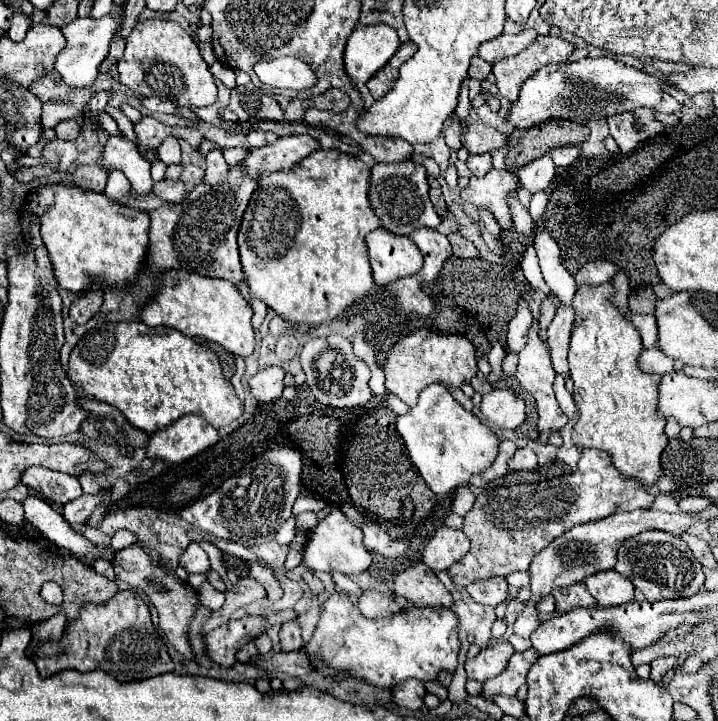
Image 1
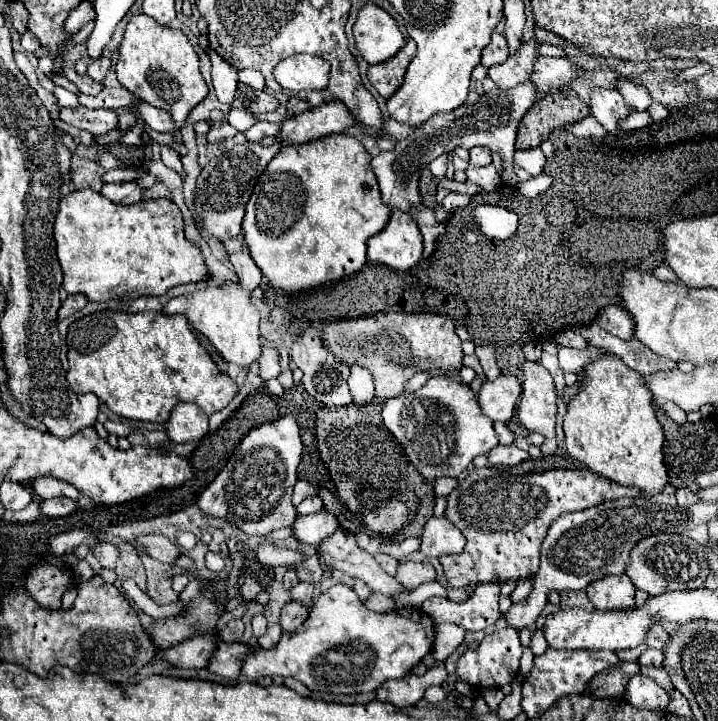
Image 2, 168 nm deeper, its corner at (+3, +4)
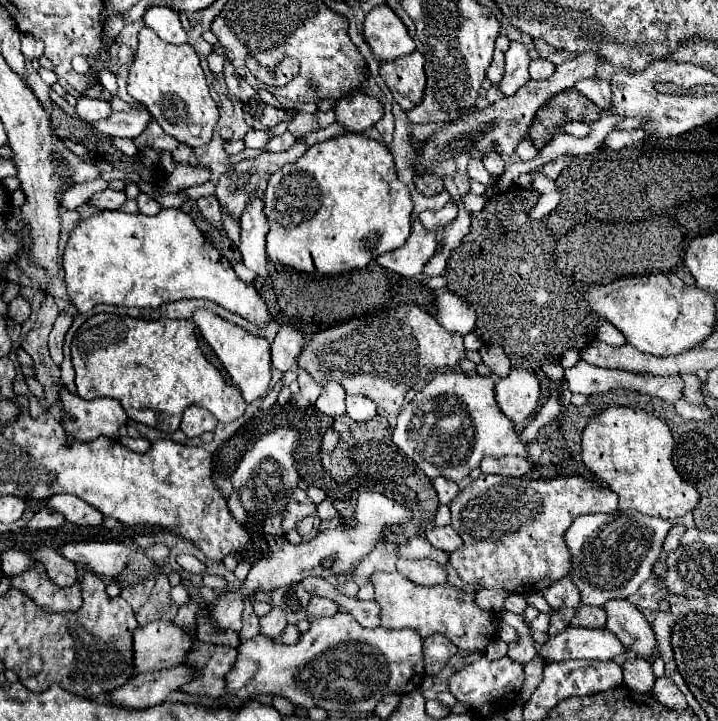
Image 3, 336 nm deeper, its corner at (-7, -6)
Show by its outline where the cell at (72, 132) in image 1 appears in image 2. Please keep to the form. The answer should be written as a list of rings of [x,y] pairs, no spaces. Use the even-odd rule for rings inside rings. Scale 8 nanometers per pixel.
[[[77,108],[77,110],[61,110],[59,114],[61,122],[75,126],[79,130],[87,130],[93,136],[109,134],[117,126],[117,114],[111,110],[89,110],[89,108]]]

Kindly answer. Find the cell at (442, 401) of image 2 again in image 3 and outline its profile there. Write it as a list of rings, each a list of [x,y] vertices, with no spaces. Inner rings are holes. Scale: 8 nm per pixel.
[[[437,372],[435,378],[401,408],[393,442],[425,472],[427,478],[445,476],[453,482],[465,478],[485,456],[517,454],[535,464],[515,432],[515,424],[497,408],[491,376],[465,372]]]

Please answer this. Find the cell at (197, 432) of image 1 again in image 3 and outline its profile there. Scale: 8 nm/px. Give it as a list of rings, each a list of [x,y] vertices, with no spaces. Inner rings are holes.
[[[189,406],[189,408],[183,412],[181,430],[183,430],[185,436],[189,436],[189,438],[195,438],[195,436],[201,436],[203,432],[215,430],[215,426],[217,426],[217,420],[215,420],[213,414],[207,412],[205,408]]]

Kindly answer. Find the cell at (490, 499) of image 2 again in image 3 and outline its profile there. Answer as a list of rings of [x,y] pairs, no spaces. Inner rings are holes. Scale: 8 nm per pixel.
[[[481,474],[465,490],[459,492],[449,508],[451,526],[463,538],[463,546],[451,552],[451,566],[459,572],[461,580],[471,586],[479,582],[483,588],[503,588],[515,594],[531,594],[547,590],[553,582],[561,580],[571,570],[571,552],[563,540],[563,532],[567,532],[571,520],[581,514],[617,512],[617,494],[603,484],[593,484],[593,480],[581,476],[531,480]]]

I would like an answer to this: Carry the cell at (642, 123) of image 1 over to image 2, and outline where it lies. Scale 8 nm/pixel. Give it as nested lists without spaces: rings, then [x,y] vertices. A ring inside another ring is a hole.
[[[593,88],[591,92],[591,114],[611,134],[619,132],[619,120],[627,118],[635,110],[625,104],[623,96],[615,88]]]

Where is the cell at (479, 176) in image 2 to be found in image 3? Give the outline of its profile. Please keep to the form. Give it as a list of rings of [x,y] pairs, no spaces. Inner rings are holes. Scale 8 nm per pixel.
[[[469,160],[469,164],[467,164],[467,172],[469,172],[469,176],[471,176],[471,180],[477,180],[477,182],[481,182],[481,184],[491,184],[491,180],[493,180],[493,176],[485,170],[485,166],[483,166],[483,162],[481,160]]]

